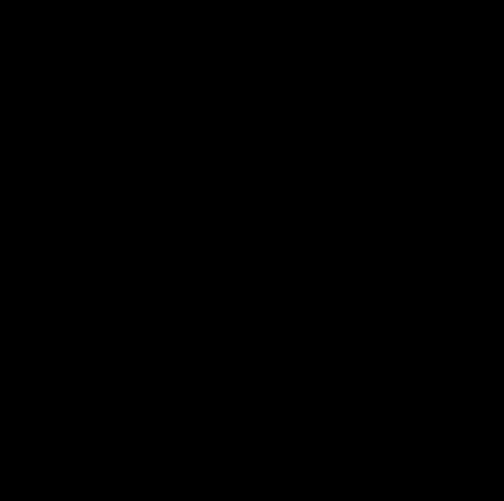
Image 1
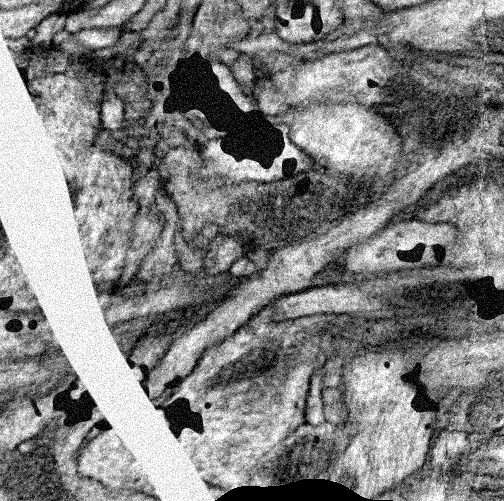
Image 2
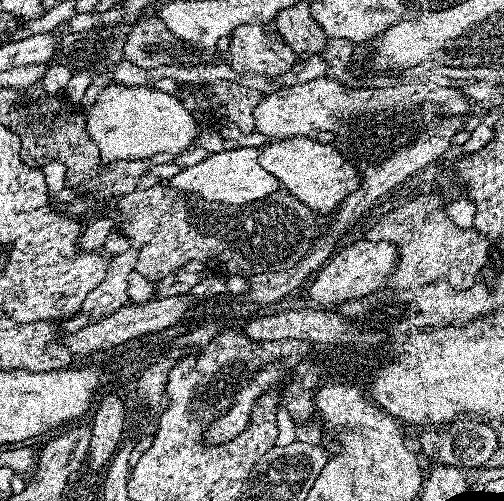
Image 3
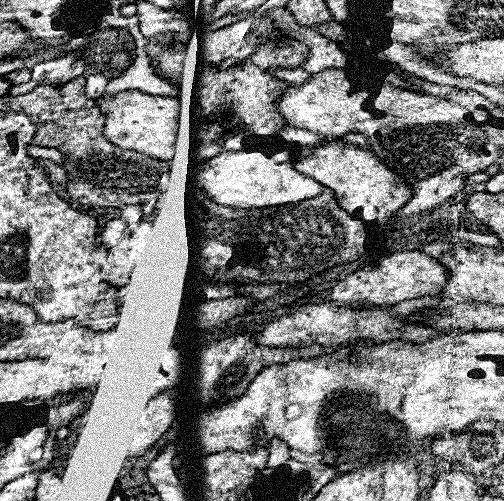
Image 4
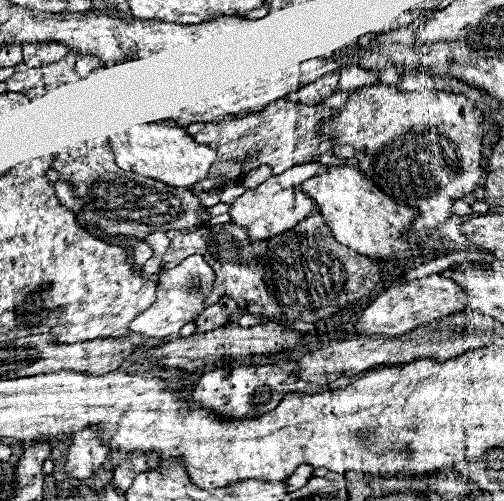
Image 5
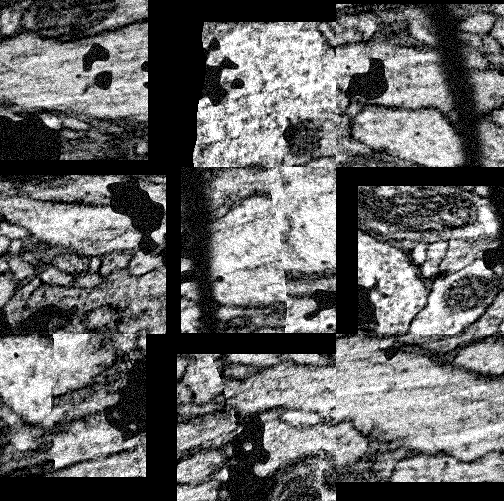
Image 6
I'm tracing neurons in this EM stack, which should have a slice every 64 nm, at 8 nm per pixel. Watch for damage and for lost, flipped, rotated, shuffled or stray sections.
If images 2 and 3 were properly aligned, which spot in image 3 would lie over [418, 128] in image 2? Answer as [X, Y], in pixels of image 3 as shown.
[360, 149]

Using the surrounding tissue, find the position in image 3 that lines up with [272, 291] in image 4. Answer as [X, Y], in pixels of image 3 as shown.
[263, 287]

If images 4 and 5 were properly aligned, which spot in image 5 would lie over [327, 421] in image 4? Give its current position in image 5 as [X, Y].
[349, 443]

